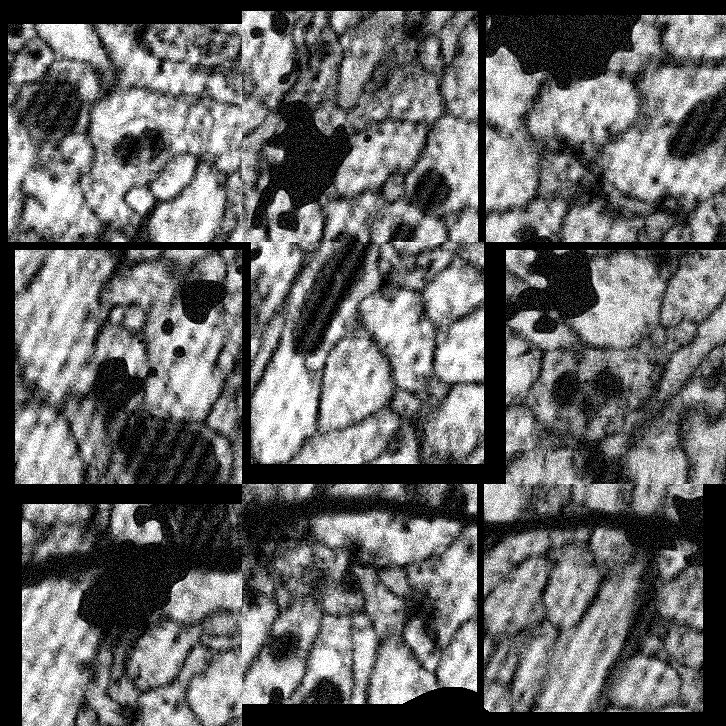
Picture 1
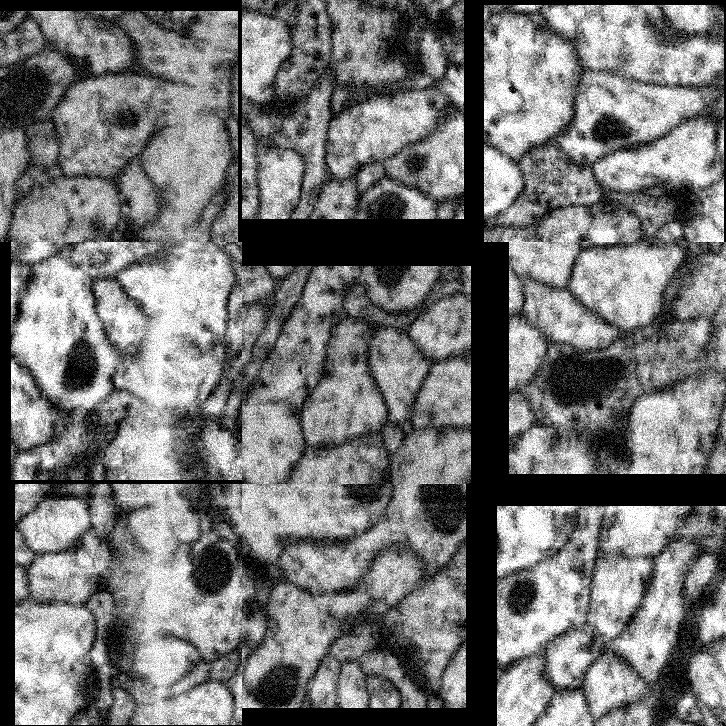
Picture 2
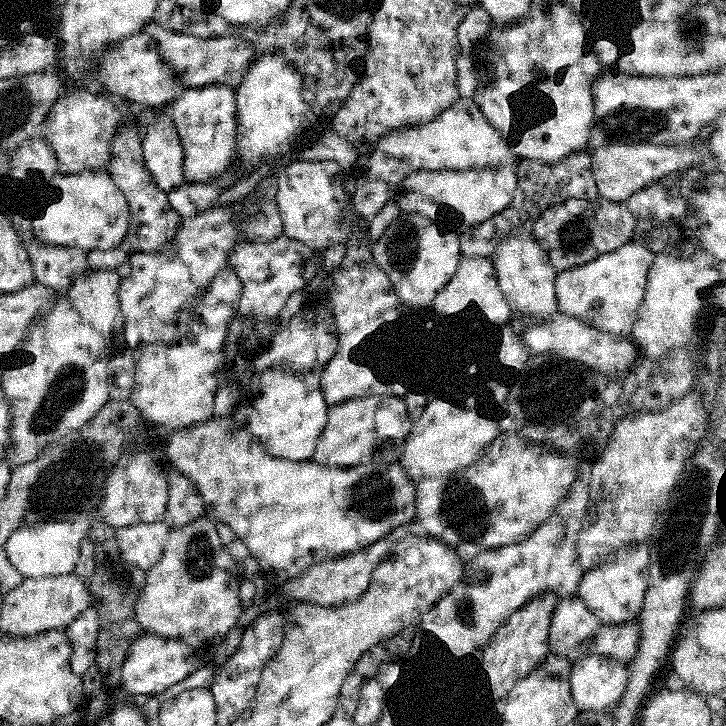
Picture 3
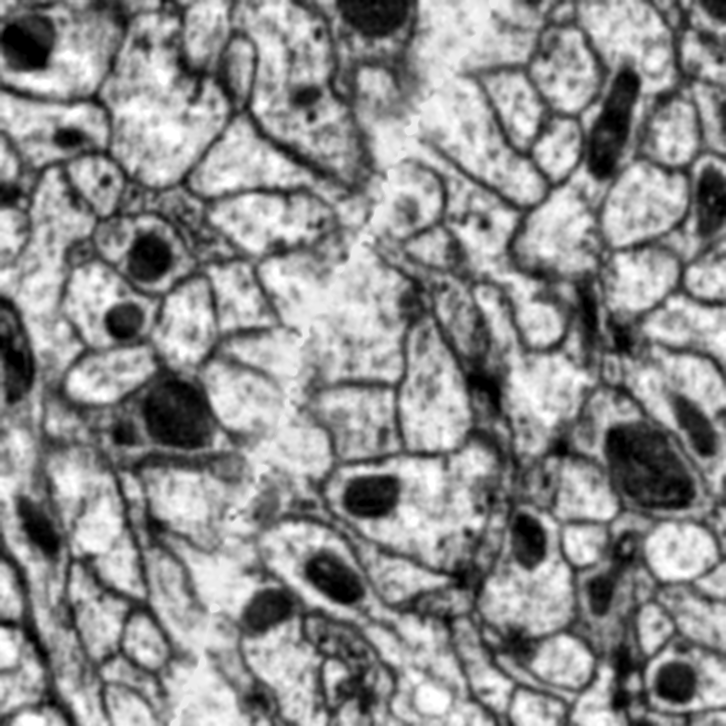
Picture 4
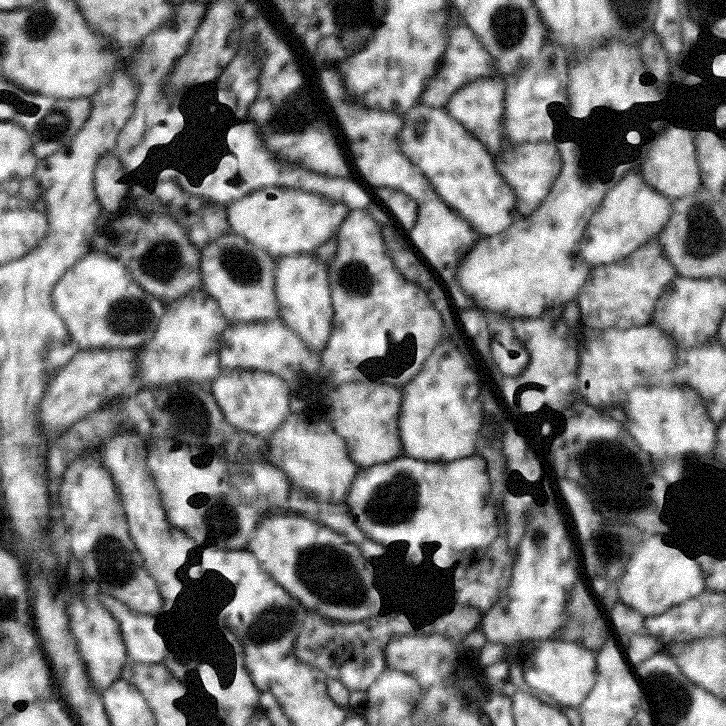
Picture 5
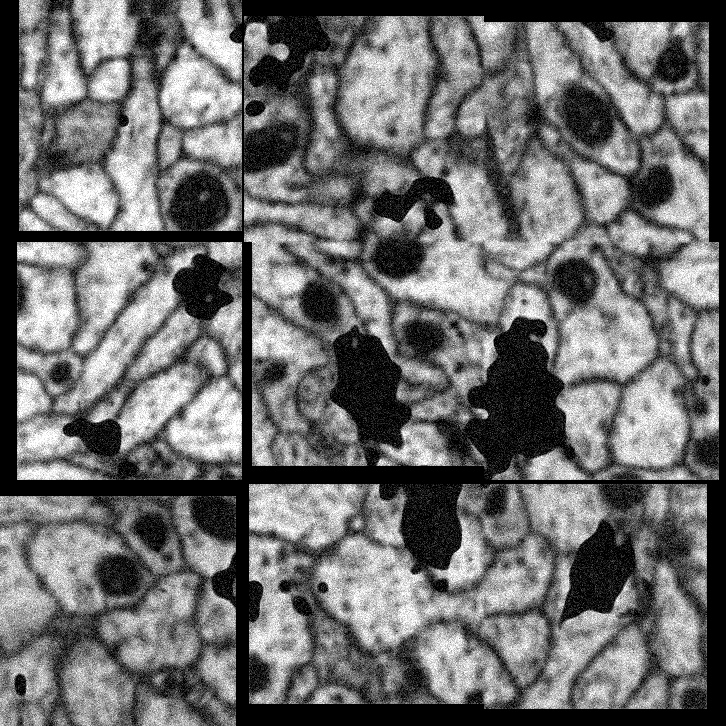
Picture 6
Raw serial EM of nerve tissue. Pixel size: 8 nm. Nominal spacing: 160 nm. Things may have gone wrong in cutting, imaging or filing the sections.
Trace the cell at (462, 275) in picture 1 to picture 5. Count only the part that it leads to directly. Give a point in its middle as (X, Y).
(242, 277)

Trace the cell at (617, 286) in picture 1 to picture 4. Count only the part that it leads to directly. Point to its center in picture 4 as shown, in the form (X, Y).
(107, 312)

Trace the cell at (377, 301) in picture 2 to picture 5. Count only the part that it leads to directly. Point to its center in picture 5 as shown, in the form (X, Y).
(305, 305)

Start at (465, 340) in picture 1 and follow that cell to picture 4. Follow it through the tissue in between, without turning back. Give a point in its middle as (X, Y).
(241, 400)

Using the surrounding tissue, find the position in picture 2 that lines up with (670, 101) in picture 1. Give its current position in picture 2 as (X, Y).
(664, 94)

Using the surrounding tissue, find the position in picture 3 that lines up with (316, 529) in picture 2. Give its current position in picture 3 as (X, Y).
(335, 538)

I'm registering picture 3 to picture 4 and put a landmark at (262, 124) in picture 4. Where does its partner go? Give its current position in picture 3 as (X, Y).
(459, 115)

